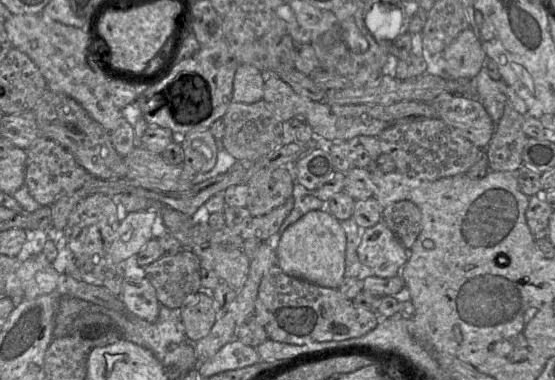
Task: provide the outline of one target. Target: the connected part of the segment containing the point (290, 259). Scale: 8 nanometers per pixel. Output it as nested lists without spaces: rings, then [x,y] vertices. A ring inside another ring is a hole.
[[[311,210],[290,225],[277,245],[277,265],[289,276],[327,288],[338,288],[345,277],[347,237],[340,221],[329,211]]]

